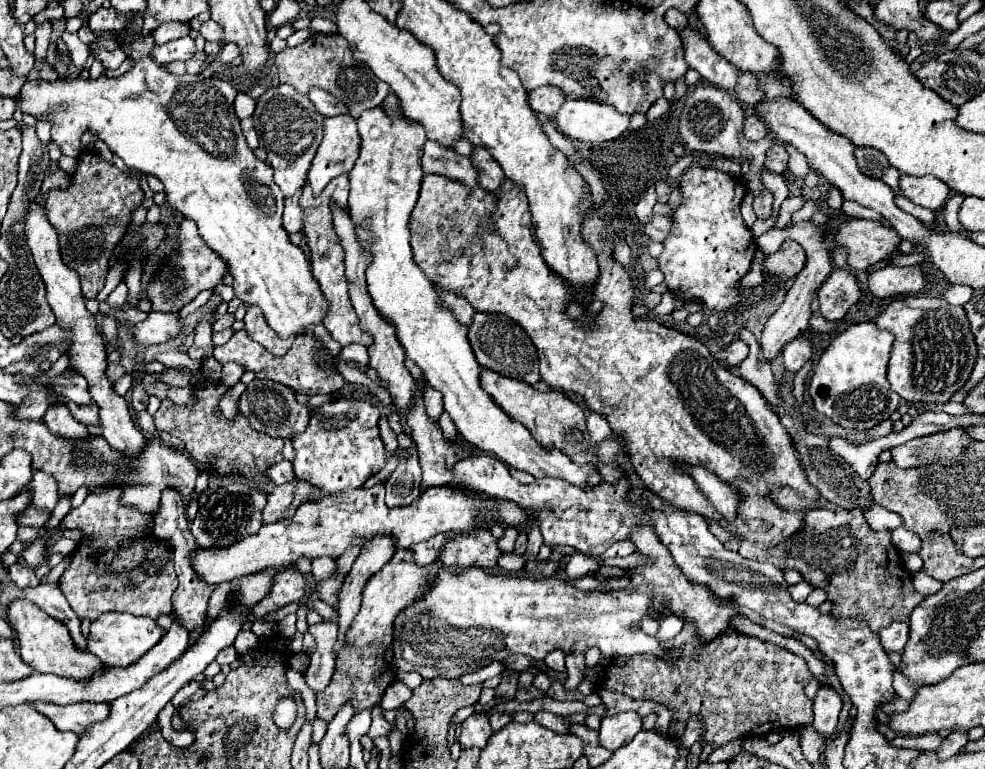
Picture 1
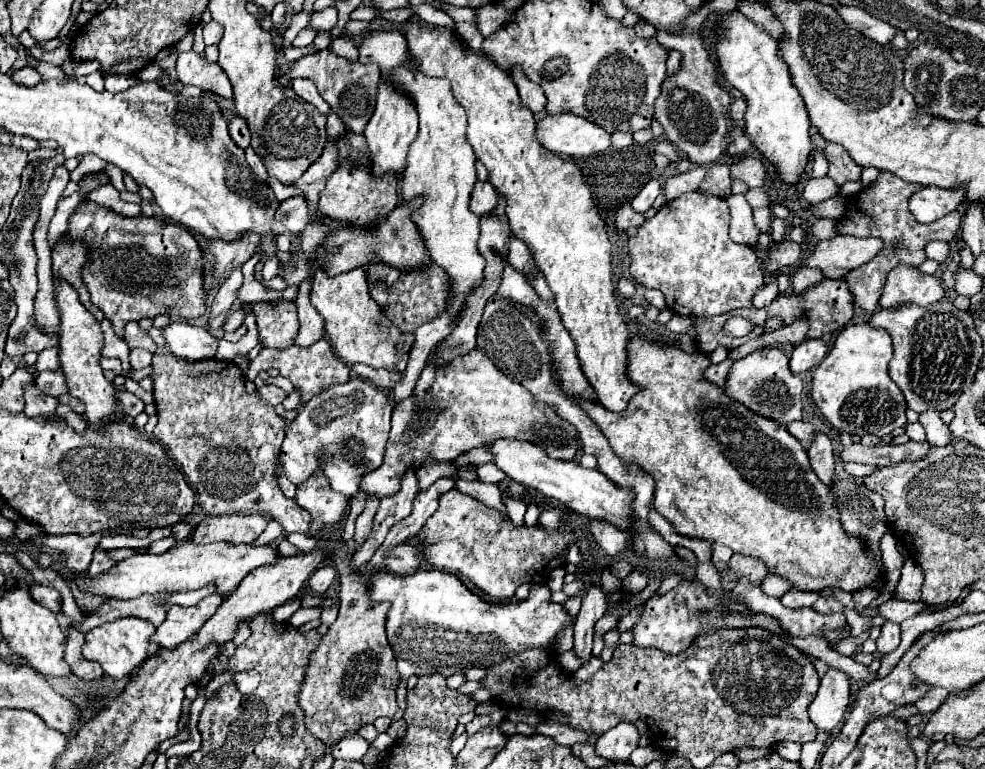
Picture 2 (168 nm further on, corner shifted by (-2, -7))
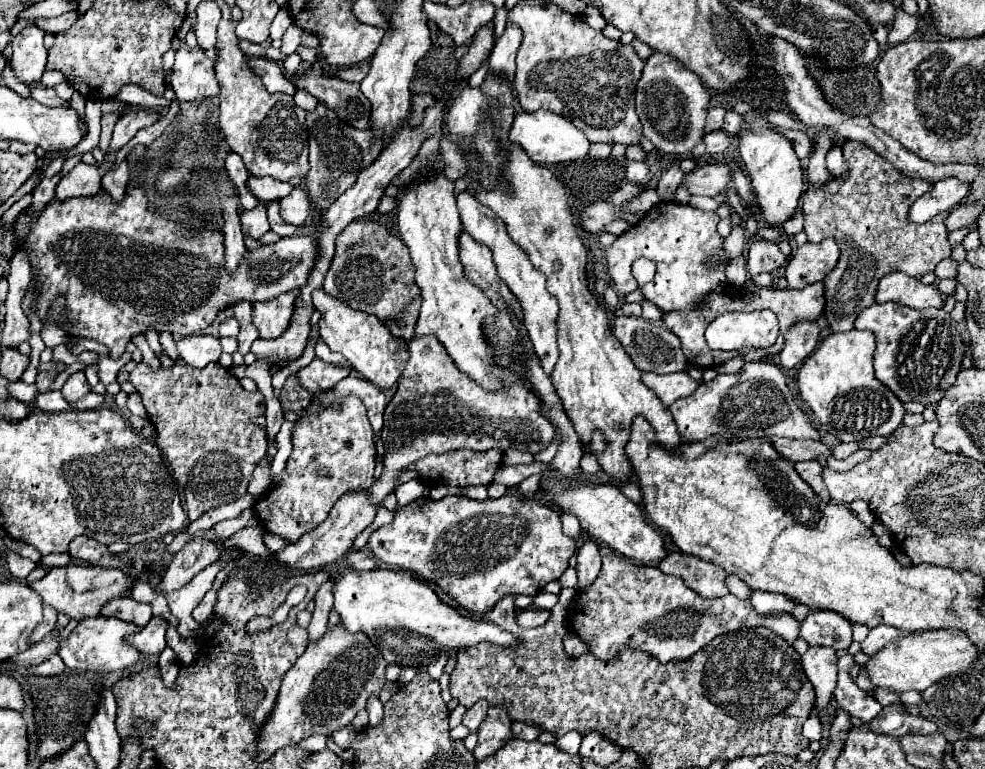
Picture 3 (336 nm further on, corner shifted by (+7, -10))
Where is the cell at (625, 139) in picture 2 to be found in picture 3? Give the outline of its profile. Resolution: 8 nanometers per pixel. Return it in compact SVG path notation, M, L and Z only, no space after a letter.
M593 143L589 149L589 157L593 157L593 159L607 159L609 155L611 155L609 143Z

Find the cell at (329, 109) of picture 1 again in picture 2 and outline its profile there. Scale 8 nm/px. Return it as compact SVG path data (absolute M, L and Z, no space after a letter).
M292 78L288 84L288 88L292 88L300 98L304 98L306 102L314 104L322 114L328 114L330 112L330 106L324 102L324 98L318 94L316 86L312 80L304 80L304 78Z

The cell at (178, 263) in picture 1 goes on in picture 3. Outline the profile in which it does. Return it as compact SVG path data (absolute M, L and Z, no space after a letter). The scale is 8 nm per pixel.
M257 205L251 211L241 213L241 229L245 235L249 235L253 239L259 239L261 235L265 235L269 231L267 213L261 209L261 205Z

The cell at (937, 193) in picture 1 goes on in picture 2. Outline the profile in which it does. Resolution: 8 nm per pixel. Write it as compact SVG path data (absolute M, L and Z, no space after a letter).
M926 186L910 198L910 212L920 224L930 224L948 212L956 210L966 200L964 188L934 188Z

